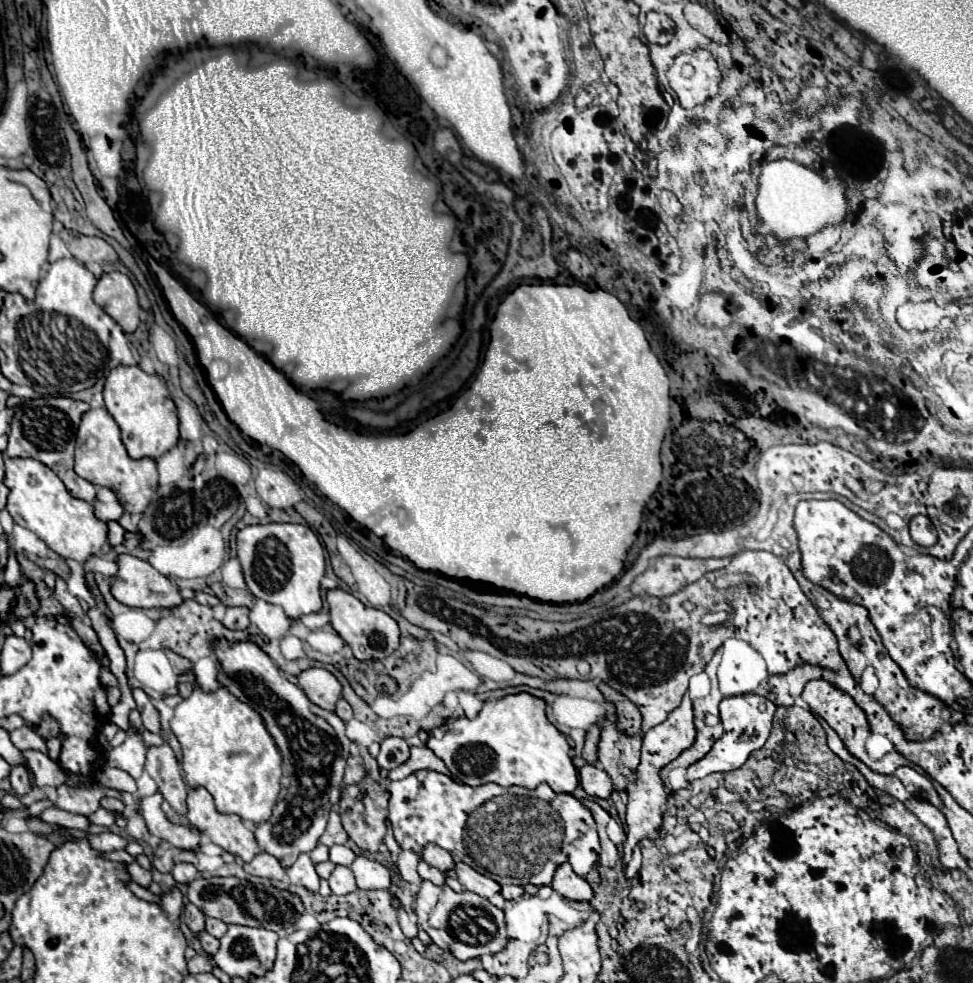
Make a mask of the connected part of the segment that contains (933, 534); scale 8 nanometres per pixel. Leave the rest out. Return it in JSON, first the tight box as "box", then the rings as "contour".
{"box":[909,516,937,546],"contour":[[[915,516],[909,522],[909,530],[911,530],[911,538],[915,540],[915,544],[919,546],[933,546],[937,542],[937,530],[931,524],[929,516]]]}

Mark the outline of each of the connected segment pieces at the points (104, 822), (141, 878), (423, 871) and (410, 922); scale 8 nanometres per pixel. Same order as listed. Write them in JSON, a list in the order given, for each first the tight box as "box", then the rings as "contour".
[{"box":[87,808,115,826],"contour":[[[99,808],[99,810],[93,812],[93,814],[89,814],[87,818],[89,818],[91,824],[99,824],[99,826],[113,826],[113,824],[115,824],[115,816],[113,816],[111,812],[103,810],[103,808]]]},{"box":[127,862,153,888],"contour":[[[137,862],[129,864],[129,866],[127,866],[127,870],[129,870],[129,874],[131,874],[131,880],[133,880],[133,882],[137,882],[139,886],[143,886],[143,888],[147,888],[147,886],[153,882],[151,872],[149,872],[149,870],[145,870],[145,868],[141,868]]]},{"box":[419,860,445,886],"contour":[[[421,860],[421,862],[419,862],[419,876],[421,876],[423,880],[431,880],[431,882],[433,882],[433,884],[437,884],[437,886],[445,884],[445,876],[443,876],[437,868],[433,868],[433,866],[425,864],[425,860]]]},{"box":[399,912,417,940],"contour":[[[401,912],[401,914],[399,914],[399,924],[401,924],[403,934],[405,934],[409,940],[417,938],[417,924],[415,924],[415,920],[413,920],[409,914]]]}]

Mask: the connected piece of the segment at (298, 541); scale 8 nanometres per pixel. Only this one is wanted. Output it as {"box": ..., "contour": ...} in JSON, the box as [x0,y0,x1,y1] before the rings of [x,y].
{"box":[237,524,325,618],"contour":[[[303,524],[245,526],[237,534],[237,558],[255,598],[277,604],[289,618],[319,612],[323,606],[319,582],[325,576],[325,548],[316,532]]]}

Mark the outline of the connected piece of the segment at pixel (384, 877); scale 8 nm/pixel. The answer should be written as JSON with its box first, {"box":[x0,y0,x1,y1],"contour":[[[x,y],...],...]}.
{"box":[351,856,391,890],"contour":[[[357,856],[351,864],[351,870],[355,874],[357,888],[361,888],[361,890],[389,888],[389,884],[391,884],[389,870],[383,864],[375,862],[375,860],[369,860],[365,856]]]}

